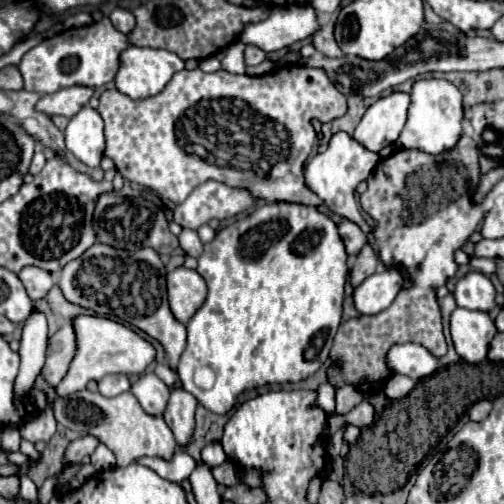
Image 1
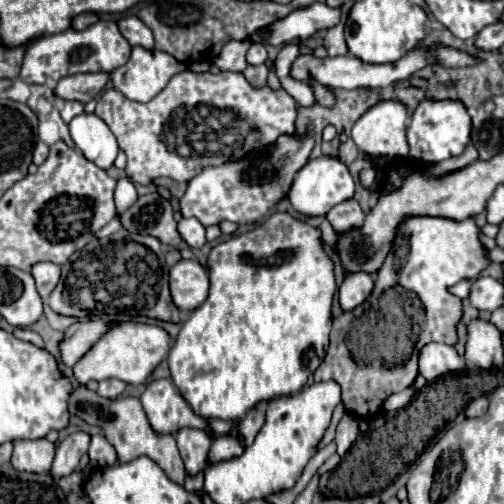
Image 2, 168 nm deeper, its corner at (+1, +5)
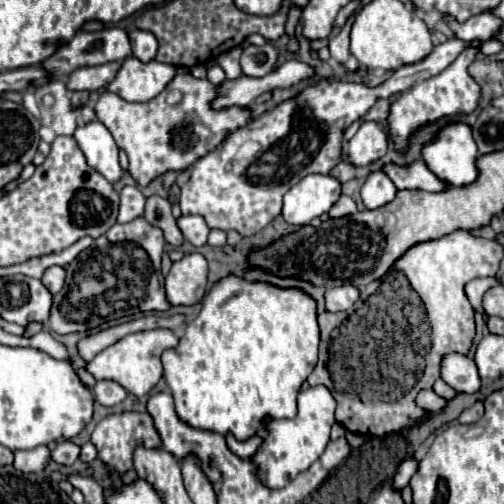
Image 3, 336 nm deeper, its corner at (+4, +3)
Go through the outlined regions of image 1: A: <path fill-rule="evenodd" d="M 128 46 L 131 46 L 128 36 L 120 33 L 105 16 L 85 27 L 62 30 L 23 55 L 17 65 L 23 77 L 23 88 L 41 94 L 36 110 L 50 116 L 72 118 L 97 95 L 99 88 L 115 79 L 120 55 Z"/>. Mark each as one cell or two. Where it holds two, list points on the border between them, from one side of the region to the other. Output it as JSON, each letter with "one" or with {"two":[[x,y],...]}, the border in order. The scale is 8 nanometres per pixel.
{"A":{"two":[[96,91],[91,86],[74,84],[53,92],[41,94]]}}

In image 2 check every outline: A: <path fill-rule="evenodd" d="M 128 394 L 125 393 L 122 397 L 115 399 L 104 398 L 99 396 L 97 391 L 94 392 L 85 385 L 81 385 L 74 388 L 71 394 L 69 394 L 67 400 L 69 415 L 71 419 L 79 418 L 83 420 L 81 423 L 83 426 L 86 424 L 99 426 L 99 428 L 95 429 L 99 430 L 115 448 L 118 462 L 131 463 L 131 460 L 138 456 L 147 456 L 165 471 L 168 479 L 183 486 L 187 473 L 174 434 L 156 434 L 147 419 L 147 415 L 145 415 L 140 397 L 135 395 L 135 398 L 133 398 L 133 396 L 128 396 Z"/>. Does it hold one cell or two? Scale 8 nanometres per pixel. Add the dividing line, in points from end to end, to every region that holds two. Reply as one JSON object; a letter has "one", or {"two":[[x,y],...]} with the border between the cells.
{"A":"one"}

